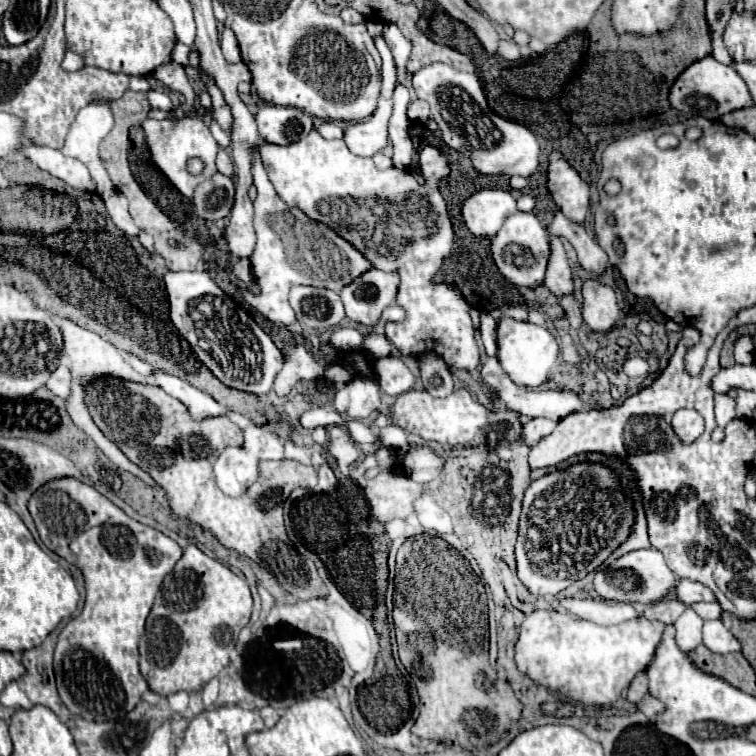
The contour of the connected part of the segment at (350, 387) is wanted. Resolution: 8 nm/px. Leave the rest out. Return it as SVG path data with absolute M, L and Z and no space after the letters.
M353 380L337 390L335 394L335 410L349 418L367 418L379 408L379 384L377 380Z

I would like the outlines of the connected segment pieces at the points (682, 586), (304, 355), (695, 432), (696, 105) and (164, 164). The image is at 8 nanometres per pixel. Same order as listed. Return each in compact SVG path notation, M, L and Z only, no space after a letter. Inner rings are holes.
M679 578L677 582L677 598L685 604L695 604L695 602L717 602L715 594L699 584L699 582L691 582L691 580L685 580L685 578Z
M297 346L295 356L287 358L283 370L279 372L279 376L275 378L275 386L273 390L279 396L287 396L291 392L291 388L299 382L299 380L313 380L317 376L323 376L323 368L317 368L317 362L313 360L313 356L303 348Z
M681 410L681 412L675 412L675 416L673 416L673 430L685 444L691 444L693 440L697 440L697 436L701 436L703 428L705 426L703 426L699 412Z
M707 56L707 58L699 60L697 64L691 64L677 78L677 84L673 84L673 92L669 94L669 98L671 98L673 108L677 108L685 114L703 116L709 120L717 120L719 116L723 116L727 112L753 106L753 98L749 94L749 88L745 84L745 80L737 74L737 70L731 66L719 64L717 60L713 60L713 56Z
M185 116L185 118L165 118L165 120L151 120L147 118L143 124L143 130L147 134L147 146L151 150L151 160L157 164L157 168L169 178L169 182L187 198L193 198L193 190L199 182L211 178L215 168L215 158L219 144L211 136L207 124L197 116ZM199 158L203 162L201 174L189 174L187 172L187 160Z

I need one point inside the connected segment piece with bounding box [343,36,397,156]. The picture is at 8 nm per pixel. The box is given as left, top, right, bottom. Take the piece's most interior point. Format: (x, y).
(364, 138)

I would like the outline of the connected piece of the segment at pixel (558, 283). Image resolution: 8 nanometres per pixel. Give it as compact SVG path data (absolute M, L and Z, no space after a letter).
M551 236L551 244L553 244L553 252L551 252L549 268L545 274L545 286L557 298L569 296L575 292L575 284L573 284L571 266L569 266L567 256L565 256L565 248L563 248L561 240L555 236Z

